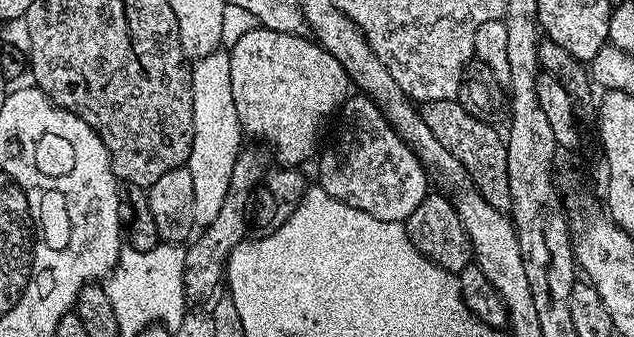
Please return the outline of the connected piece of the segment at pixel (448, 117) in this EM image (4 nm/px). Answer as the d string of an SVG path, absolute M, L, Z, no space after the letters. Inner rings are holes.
M456 99L447 101L429 101L420 104L420 116L426 122L431 133L438 138L439 143L447 153L463 165L473 186L493 208L508 210L510 203L510 187L507 181L507 151L506 140L501 137L494 124L479 121L463 109Z

